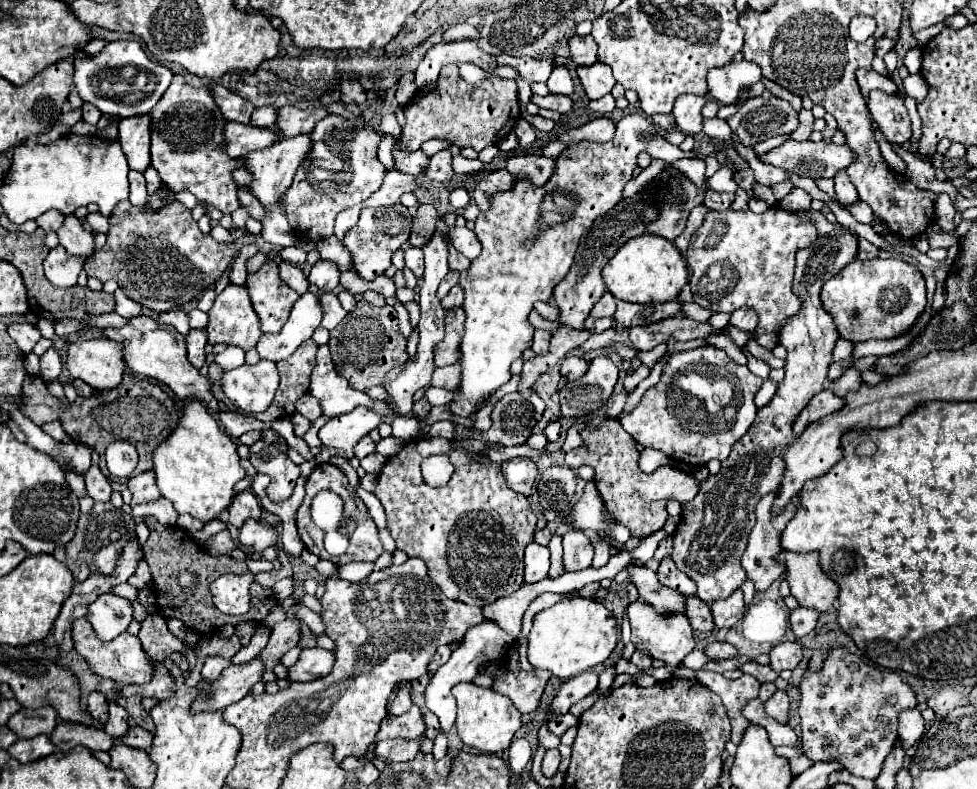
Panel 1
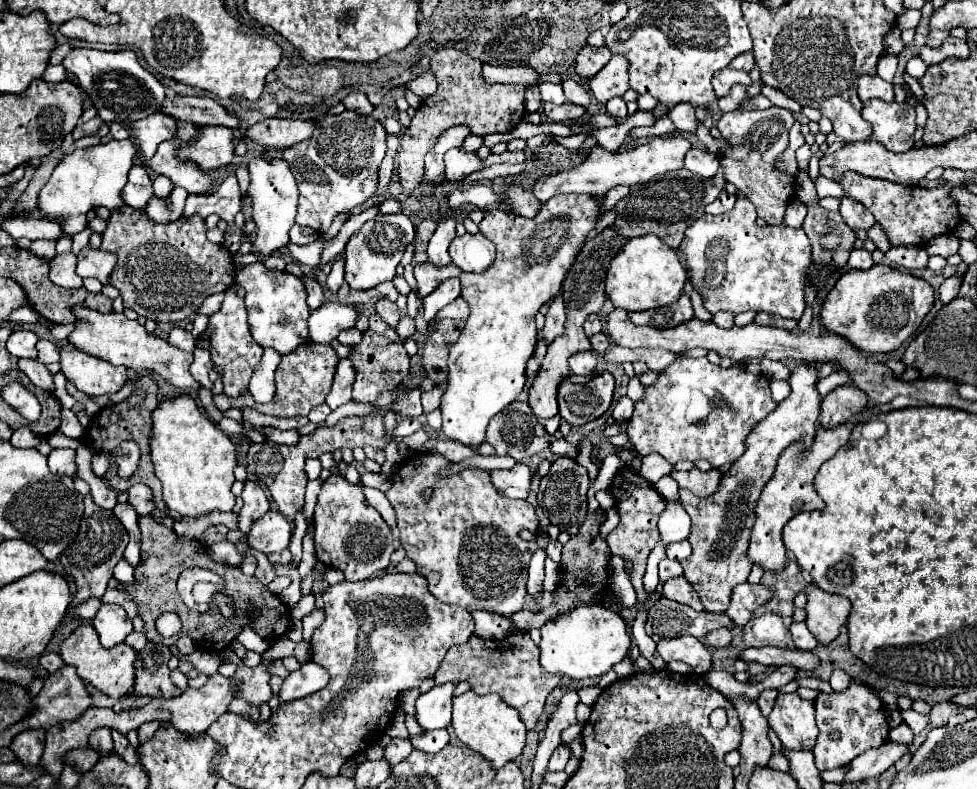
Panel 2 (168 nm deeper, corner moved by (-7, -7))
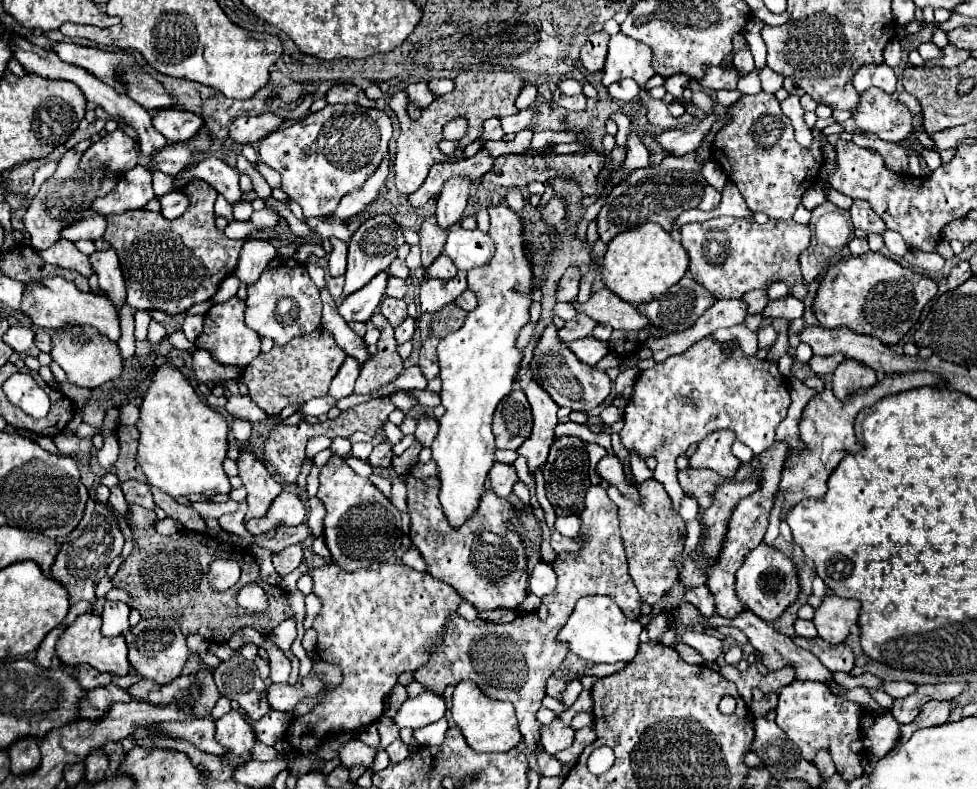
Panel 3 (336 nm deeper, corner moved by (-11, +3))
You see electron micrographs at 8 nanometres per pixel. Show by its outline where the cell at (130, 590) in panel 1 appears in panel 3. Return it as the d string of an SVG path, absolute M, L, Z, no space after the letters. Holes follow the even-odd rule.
M58 626L58 628L54 628L44 640L42 640L42 644L38 646L38 654L36 654L36 662L40 664L40 666L44 666L44 668L48 668L50 664L52 664L52 658L54 658L54 644L56 644L56 640L58 640L58 636L62 634L66 630L66 626Z

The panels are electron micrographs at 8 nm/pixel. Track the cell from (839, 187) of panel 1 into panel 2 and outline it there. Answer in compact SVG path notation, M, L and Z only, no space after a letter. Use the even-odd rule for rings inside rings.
M842 198L840 214L852 230L870 230L876 224L874 216L864 206L856 200L850 200L850 198Z

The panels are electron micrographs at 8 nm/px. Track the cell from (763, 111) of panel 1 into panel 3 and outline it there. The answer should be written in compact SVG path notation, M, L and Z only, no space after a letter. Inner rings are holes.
M744 94L730 110L730 122L714 136L710 156L740 188L752 212L766 212L770 218L790 220L802 194L812 186L822 164L820 144L802 148L794 140L790 118L780 110L774 94Z

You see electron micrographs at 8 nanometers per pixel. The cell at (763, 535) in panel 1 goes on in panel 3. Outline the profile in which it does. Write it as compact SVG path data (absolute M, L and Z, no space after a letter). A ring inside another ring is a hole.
M908 372L908 374L892 374L886 376L884 382L866 388L866 390L858 390L856 394L852 394L846 402L840 402L830 388L826 388L824 392L816 394L804 408L802 420L800 420L800 440L804 442L804 448L792 448L788 454L788 462L784 464L782 470L782 480L780 480L780 488L778 494L782 494L784 502L790 504L798 504L804 498L822 498L826 494L826 482L830 472L838 466L838 462L850 454L850 452L858 452L862 448L862 444L858 442L856 434L854 434L854 420L856 414L862 408L872 406L874 402L904 392L904 390L912 390L912 388L922 388L922 386L934 386L940 384L942 380L936 374L930 372Z

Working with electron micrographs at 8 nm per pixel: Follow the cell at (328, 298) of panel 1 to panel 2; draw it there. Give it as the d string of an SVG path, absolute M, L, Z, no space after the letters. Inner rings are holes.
M350 328L350 330L344 330L338 334L338 340L340 344L360 344L362 340L362 334L358 328Z

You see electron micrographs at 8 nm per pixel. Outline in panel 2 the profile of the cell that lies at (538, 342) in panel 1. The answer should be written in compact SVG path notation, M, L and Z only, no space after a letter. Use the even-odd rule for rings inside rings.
M558 294L546 312L546 326L540 330L540 338L546 340L546 344L550 344L556 336L564 334L564 322L566 322L566 314L564 314L564 300Z

